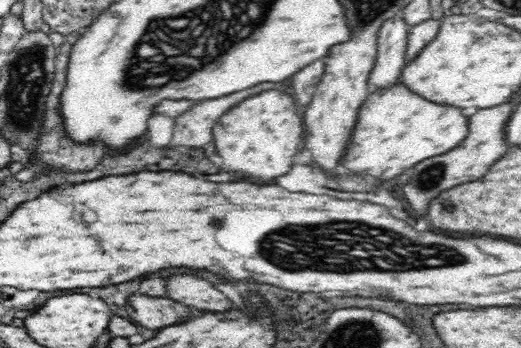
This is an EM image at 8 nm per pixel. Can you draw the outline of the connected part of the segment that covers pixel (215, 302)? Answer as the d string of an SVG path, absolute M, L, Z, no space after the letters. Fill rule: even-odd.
M172 276L168 280L168 294L180 304L206 312L230 312L234 308L226 294L194 276Z

